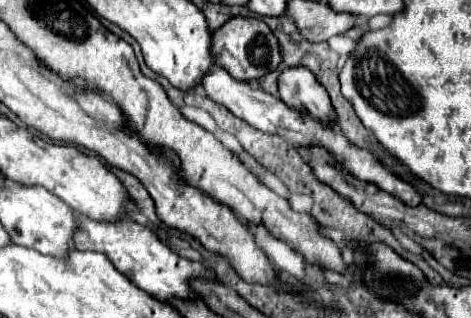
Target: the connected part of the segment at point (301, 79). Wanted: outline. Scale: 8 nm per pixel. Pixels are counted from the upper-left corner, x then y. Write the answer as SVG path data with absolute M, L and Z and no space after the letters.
M297 65L295 69L285 69L277 79L277 87L281 101L323 123L331 123L333 107L329 95L307 67Z

